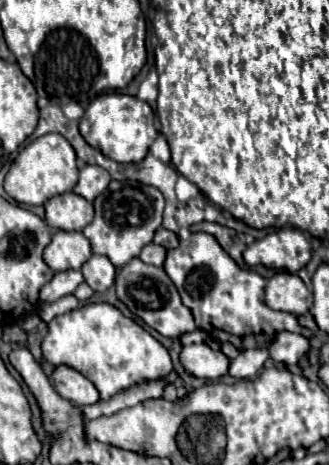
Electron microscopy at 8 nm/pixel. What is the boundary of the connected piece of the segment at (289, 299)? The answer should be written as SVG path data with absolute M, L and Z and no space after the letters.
M276 273L270 277L264 289L264 299L268 307L294 315L308 313L312 305L312 293L306 289L304 281L292 273Z

